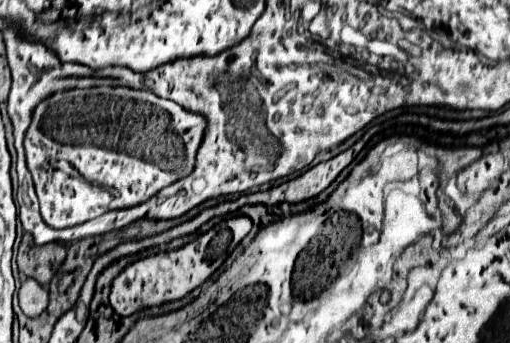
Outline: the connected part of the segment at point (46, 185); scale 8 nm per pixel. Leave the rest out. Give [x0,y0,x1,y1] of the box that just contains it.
[25,87,205,229]

